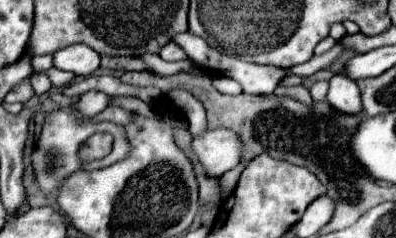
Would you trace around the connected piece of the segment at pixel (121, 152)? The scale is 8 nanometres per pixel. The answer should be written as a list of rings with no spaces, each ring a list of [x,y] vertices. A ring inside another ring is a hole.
[[[57,108],[53,110],[51,114],[45,116],[45,124],[43,124],[43,130],[41,130],[41,136],[39,136],[39,142],[35,146],[35,152],[33,152],[33,166],[35,166],[35,178],[39,180],[39,186],[45,194],[53,194],[57,192],[59,184],[63,182],[63,178],[67,178],[69,174],[73,174],[75,170],[91,170],[91,168],[105,168],[105,166],[111,166],[113,162],[117,160],[123,160],[129,152],[129,144],[127,144],[127,138],[125,138],[125,130],[123,126],[119,124],[113,124],[113,122],[101,122],[101,124],[85,124],[81,116],[77,116],[73,110],[69,108]],[[95,132],[107,132],[113,136],[113,150],[109,152],[109,156],[105,156],[103,160],[95,160],[93,164],[89,162],[81,162],[77,158],[77,150],[81,146],[83,140],[87,140],[89,136],[93,136]]]

